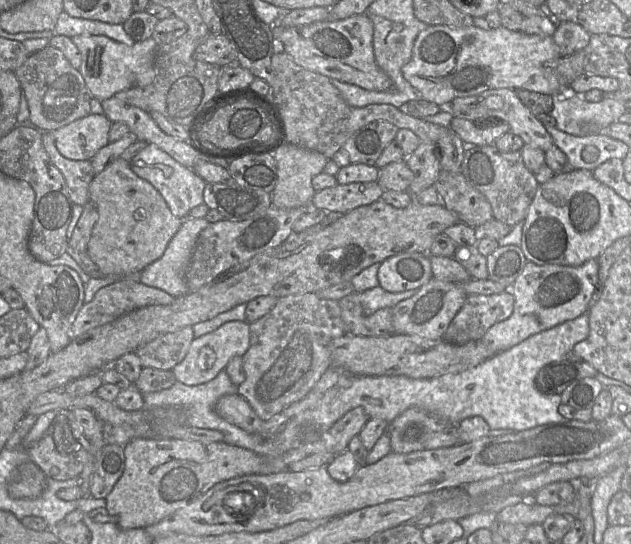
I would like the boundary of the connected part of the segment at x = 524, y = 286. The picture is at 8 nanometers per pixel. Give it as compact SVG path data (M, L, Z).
M590 259L580 266L537 265L527 261L522 273L509 289L514 296L512 315L490 327L481 342L495 355L509 350L534 334L585 313L597 288L597 260Z

